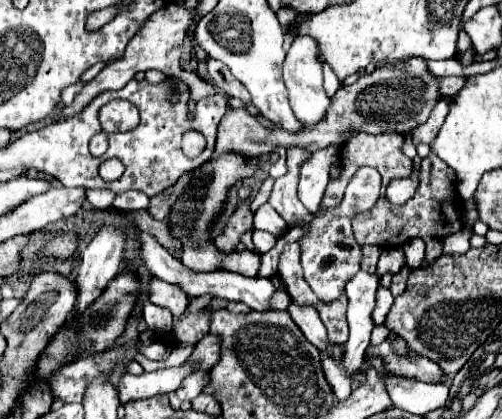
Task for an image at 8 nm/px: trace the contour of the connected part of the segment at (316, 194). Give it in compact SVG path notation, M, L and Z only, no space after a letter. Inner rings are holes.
M328 147L316 151L310 161L300 167L300 181L298 181L298 199L311 213L317 213L320 199L324 197L324 189L330 183L328 169L338 159L338 149Z

